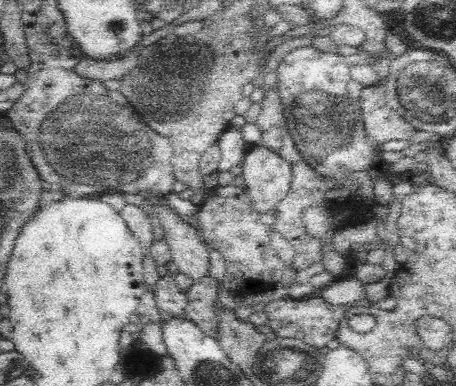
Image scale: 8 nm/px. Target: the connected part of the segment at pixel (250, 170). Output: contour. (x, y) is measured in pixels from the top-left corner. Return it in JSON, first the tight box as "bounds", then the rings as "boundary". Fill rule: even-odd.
{"bounds":[242,146,292,213],"boundary":[[[260,146],[246,156],[242,165],[244,187],[254,209],[261,213],[278,209],[278,204],[290,194],[292,164]]]}

